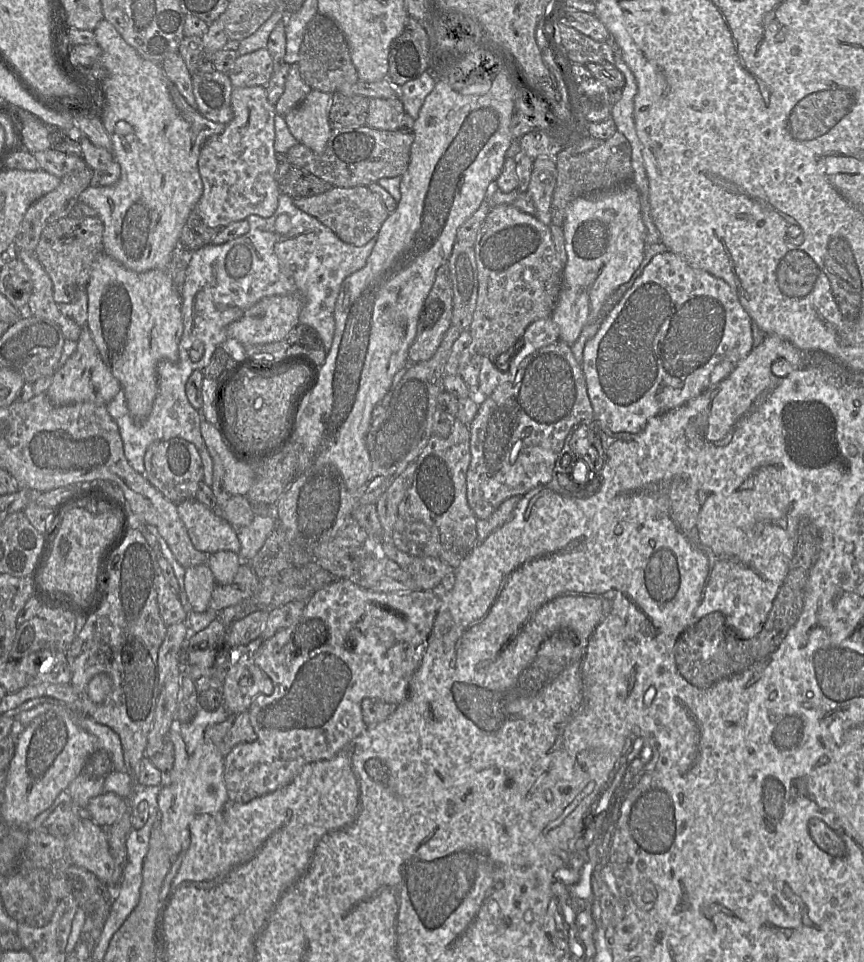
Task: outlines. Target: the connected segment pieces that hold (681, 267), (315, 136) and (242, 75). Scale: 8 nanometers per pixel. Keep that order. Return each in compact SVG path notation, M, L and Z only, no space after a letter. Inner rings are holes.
M671 251L659 253L646 265L634 284L603 319L597 333L585 344L582 369L587 393L594 410L594 418L613 432L640 432L651 418L685 405L727 378L752 349L752 320L742 306L736 291L724 280L704 270L691 267L684 259Z
M312 89L302 103L283 116L295 139L316 154L325 151L331 134L331 98L330 93Z
M267 48L238 56L227 73L234 88L266 86L274 74Z

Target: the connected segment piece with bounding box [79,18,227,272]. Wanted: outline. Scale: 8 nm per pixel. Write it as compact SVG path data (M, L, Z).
M103 18L93 32L102 50L101 63L108 71L108 76L101 80L106 105L100 117L111 139L112 154L120 165L121 175L111 186L92 184L80 194L79 202L98 212L104 225L104 253L108 256L135 272L170 269L180 249L183 226L203 194L198 167L201 148L211 136L223 133L227 124L210 121L190 106L166 76L162 65L143 59L106 19Z

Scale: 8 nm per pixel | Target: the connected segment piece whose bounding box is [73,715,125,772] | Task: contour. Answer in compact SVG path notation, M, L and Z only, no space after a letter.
M73 715L73 720L80 728L97 738L98 749L108 752L112 760L113 771L125 771L123 748L117 733L85 715Z

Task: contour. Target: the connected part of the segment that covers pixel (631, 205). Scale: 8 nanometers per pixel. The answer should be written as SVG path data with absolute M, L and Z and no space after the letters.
M631 182L594 196L578 197L567 207L562 227L567 262L551 317L558 326L559 339L572 345L582 329L598 318L608 296L631 279L644 258L646 230L639 192Z

